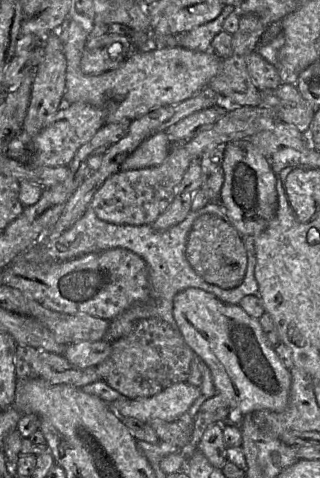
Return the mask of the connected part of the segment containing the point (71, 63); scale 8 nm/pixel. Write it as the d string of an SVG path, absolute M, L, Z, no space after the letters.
M67 17L56 30L62 42L67 63L63 105L85 103L99 108L105 112L105 123L133 121L163 106L184 101L206 87L221 67L222 59L218 58L211 51L199 52L183 47L173 47L151 50L148 52L136 52L116 69L95 76L86 75L82 73L80 69L80 60L87 39L87 28L88 26L86 24L81 24L75 19Z

